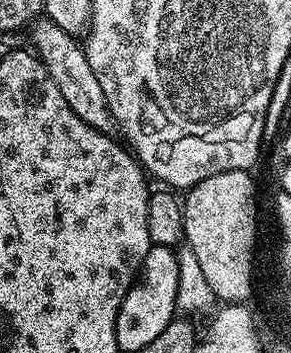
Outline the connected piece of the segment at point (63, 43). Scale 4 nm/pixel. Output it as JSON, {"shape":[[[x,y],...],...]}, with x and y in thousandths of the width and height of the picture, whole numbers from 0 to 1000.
{"shape":[[[155,45],[134,48],[100,85],[107,119],[100,127],[151,181],[165,215],[179,215],[179,227],[206,249],[220,283],[234,283],[234,306],[247,306],[247,317],[261,317],[261,329],[275,329],[289,351],[354,374],[388,371],[395,351],[378,331],[371,283],[357,283],[357,255],[344,249],[344,227],[330,227],[330,204],[316,204],[316,181],[302,181],[285,122],[258,99],[220,91],[220,79],[179,68],[179,57]]]}

